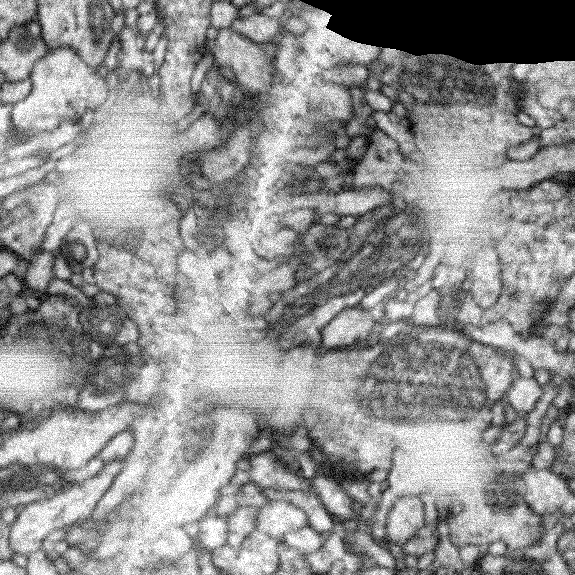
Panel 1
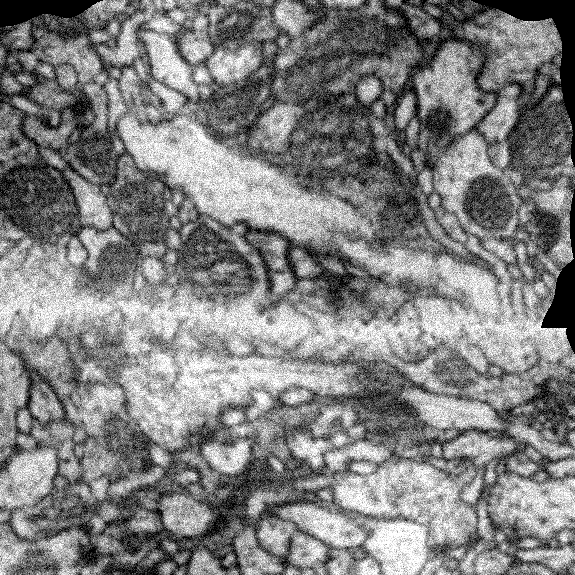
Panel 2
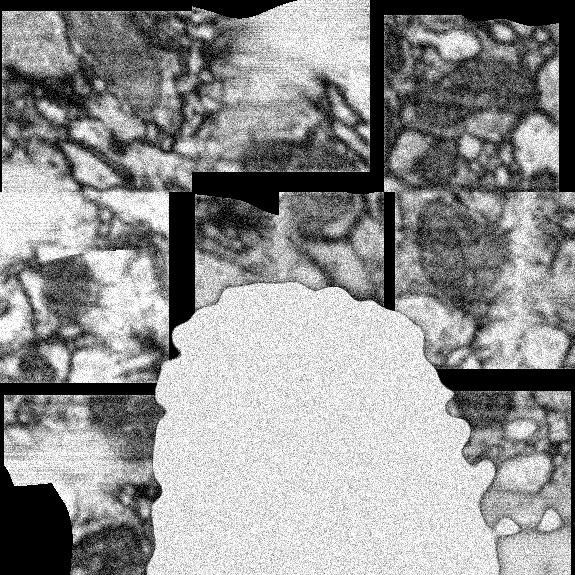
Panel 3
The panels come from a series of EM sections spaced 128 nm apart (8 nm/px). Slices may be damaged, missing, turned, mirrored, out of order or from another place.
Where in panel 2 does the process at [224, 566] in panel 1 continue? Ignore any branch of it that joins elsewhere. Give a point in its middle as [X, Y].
[254, 562]

